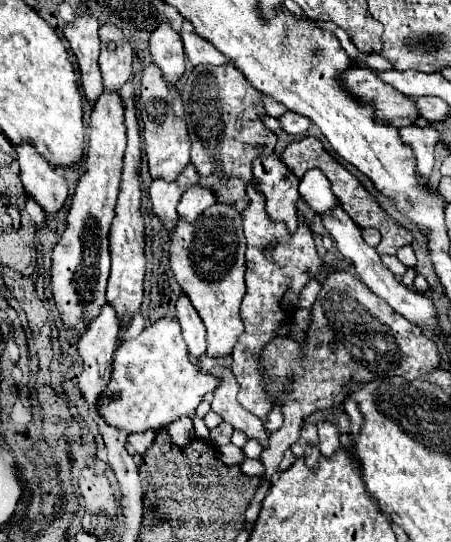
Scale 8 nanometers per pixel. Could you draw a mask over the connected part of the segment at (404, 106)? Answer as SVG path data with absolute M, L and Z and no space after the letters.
M349 68L339 80L343 80L343 88L355 92L355 96L375 108L375 120L379 120L379 124L411 126L413 120L417 120L413 102L393 86L381 82L369 68Z

